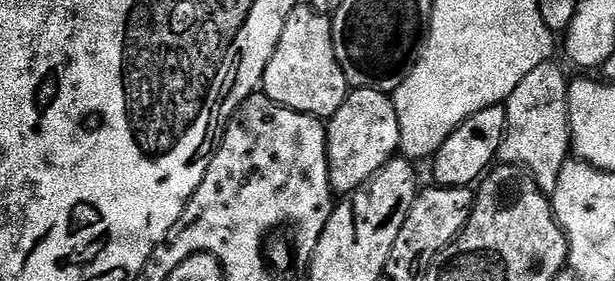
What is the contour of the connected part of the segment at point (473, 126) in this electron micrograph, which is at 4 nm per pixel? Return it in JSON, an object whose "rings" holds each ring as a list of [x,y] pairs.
{"rings":[[[496,105],[479,111],[478,114],[472,115],[467,122],[460,124],[432,158],[432,163],[434,163],[433,183],[443,188],[471,187],[477,183],[495,163],[499,155],[507,123],[507,107]]]}

